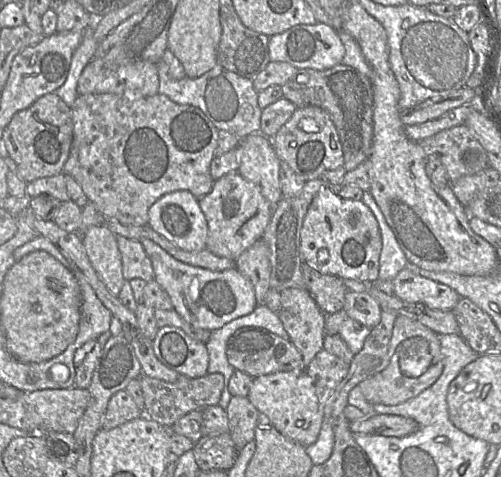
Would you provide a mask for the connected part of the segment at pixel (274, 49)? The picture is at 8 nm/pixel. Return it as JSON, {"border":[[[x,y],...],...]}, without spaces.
{"border":[[[320,22],[314,25],[296,25],[283,33],[273,35],[269,38],[268,48],[271,62],[287,62],[297,69],[325,70],[340,64],[345,54],[339,33]]]}

